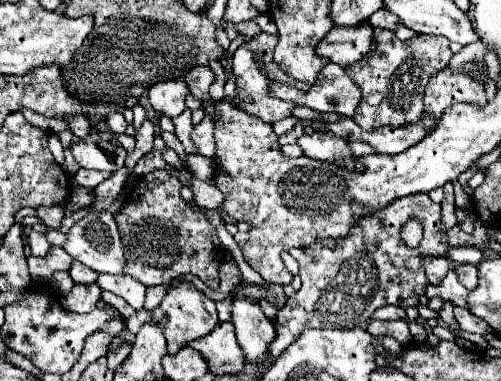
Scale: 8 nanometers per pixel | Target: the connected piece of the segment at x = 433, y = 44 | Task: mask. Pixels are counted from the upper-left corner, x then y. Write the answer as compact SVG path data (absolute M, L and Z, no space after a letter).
M379 27L373 29L373 33L377 43L375 53L345 69L363 91L363 103L357 107L353 121L365 131L385 125L399 127L415 123L423 113L423 95L429 79L445 69L453 55L449 41L435 35L415 35L407 41L401 41L393 31Z

